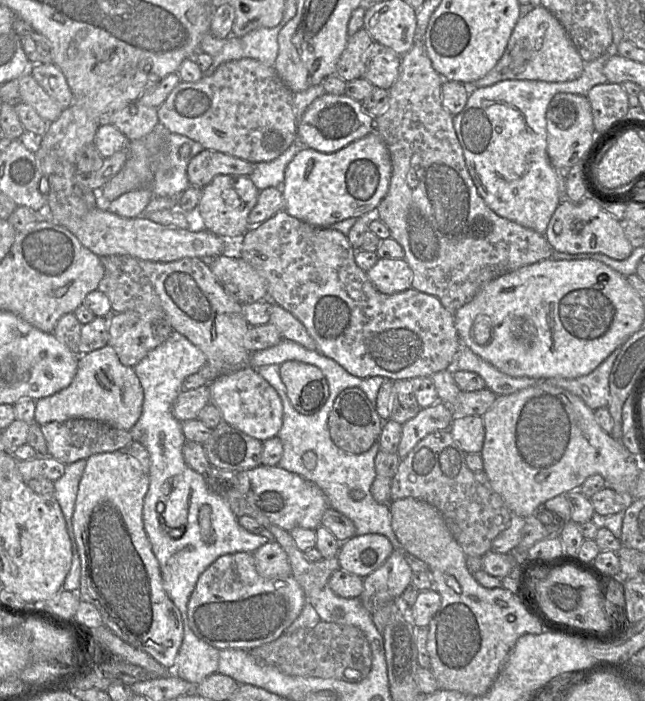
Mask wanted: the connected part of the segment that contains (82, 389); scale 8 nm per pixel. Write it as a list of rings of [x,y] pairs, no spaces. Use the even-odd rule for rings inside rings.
[[[109,344],[80,355],[71,384],[54,395],[36,401],[34,422],[45,425],[74,418],[91,419],[129,431],[143,411],[144,392],[133,367],[123,365]]]

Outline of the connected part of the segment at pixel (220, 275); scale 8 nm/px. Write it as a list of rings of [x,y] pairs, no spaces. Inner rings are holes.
[[[219,255],[210,269],[224,290],[240,304],[268,298],[264,279],[242,257]]]

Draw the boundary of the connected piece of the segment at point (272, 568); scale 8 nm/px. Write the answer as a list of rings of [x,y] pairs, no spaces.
[[[278,542],[266,543],[258,548],[253,556],[256,570],[260,576],[275,579],[291,575],[288,556]]]

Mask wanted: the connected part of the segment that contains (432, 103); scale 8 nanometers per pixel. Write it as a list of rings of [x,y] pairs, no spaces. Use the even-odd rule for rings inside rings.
[[[415,42],[412,48],[401,56],[399,74],[396,81],[389,90],[389,102],[384,112],[375,118],[375,131],[385,143],[389,152],[392,164],[392,175],[389,189],[386,196],[375,209],[375,217],[382,221],[390,231],[390,237],[398,242],[404,250],[404,259],[412,270],[412,285],[414,289],[433,295],[439,299],[441,304],[454,313],[460,307],[470,302],[475,295],[490,281],[497,277],[519,269],[523,266],[534,264],[544,259],[550,259],[553,249],[546,240],[544,234],[540,234],[530,228],[526,228],[500,217],[490,209],[483,198],[479,195],[477,188],[471,178],[466,166],[463,149],[460,145],[453,124],[453,115],[444,108],[442,104],[442,85],[444,79],[433,68],[430,58],[427,55],[425,42]]]

